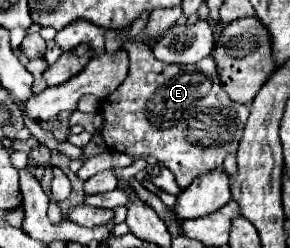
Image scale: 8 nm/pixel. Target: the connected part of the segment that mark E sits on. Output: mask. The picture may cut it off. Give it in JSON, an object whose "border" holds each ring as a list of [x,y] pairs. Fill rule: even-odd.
{"border":[[[129,29],[105,31],[106,52],[114,53],[121,44],[131,57],[131,67],[119,89],[101,101],[101,137],[113,151],[131,157],[157,157],[157,161],[175,175],[177,185],[187,189],[197,175],[221,167],[229,153],[237,153],[249,109],[227,97],[219,85],[215,61],[211,57],[203,57],[203,61],[193,65],[169,65],[157,61],[147,43],[137,39],[123,41],[127,35]]]}

